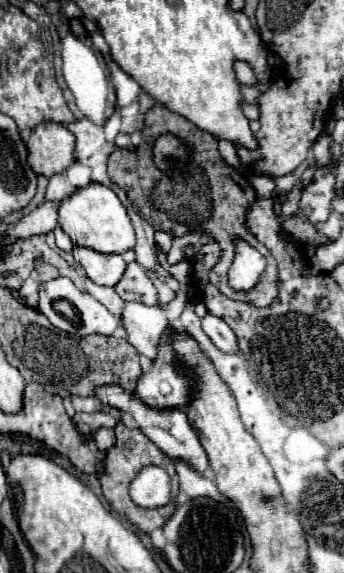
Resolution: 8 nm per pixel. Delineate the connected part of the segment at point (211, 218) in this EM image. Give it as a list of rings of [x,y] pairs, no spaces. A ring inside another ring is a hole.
[[[155,104],[145,114],[143,138],[145,140],[155,140],[157,136],[161,136],[165,132],[181,136],[193,148],[191,166],[187,170],[179,170],[179,172],[111,172],[111,180],[115,184],[119,184],[121,188],[129,190],[131,202],[139,206],[139,212],[145,218],[149,218],[149,222],[151,222],[151,226],[155,230],[163,230],[163,232],[167,232],[171,236],[183,236],[189,230],[201,228],[201,230],[205,230],[205,232],[209,232],[213,236],[213,239],[221,247],[222,256],[209,275],[212,274],[212,284],[214,286],[217,281],[225,279],[225,290],[223,290],[225,296],[229,296],[231,300],[241,300],[241,302],[253,304],[253,306],[269,306],[269,304],[273,304],[273,300],[279,294],[277,262],[271,256],[271,252],[255,236],[251,236],[245,224],[247,210],[257,198],[251,182],[241,172],[227,166],[227,162],[225,162],[225,172],[223,172],[223,158],[219,156],[215,136],[211,136],[205,130],[199,130],[195,124],[191,124],[183,116],[167,110],[165,106]],[[233,236],[241,237],[267,258],[267,270],[265,270],[261,282],[251,292],[235,292],[228,284],[228,271],[230,264],[233,262],[235,250],[235,245],[232,242]]]

